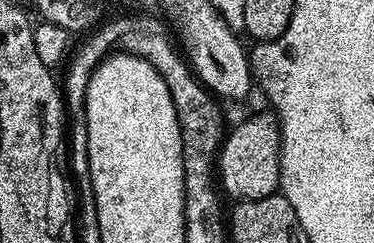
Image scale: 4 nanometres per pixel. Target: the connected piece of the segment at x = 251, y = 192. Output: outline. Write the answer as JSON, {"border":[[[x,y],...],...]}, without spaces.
{"border":[[[266,113],[255,114],[232,130],[230,127],[229,133],[223,139],[217,159],[217,170],[221,175],[222,193],[226,197],[228,194],[231,200],[261,200],[280,189],[279,120],[274,113]]]}

